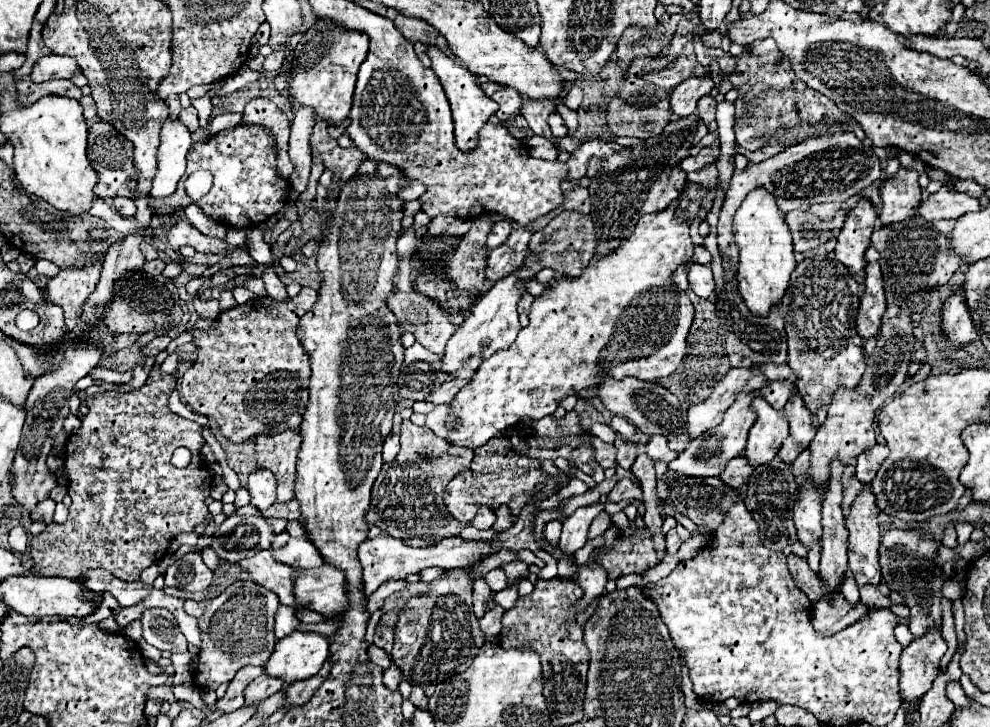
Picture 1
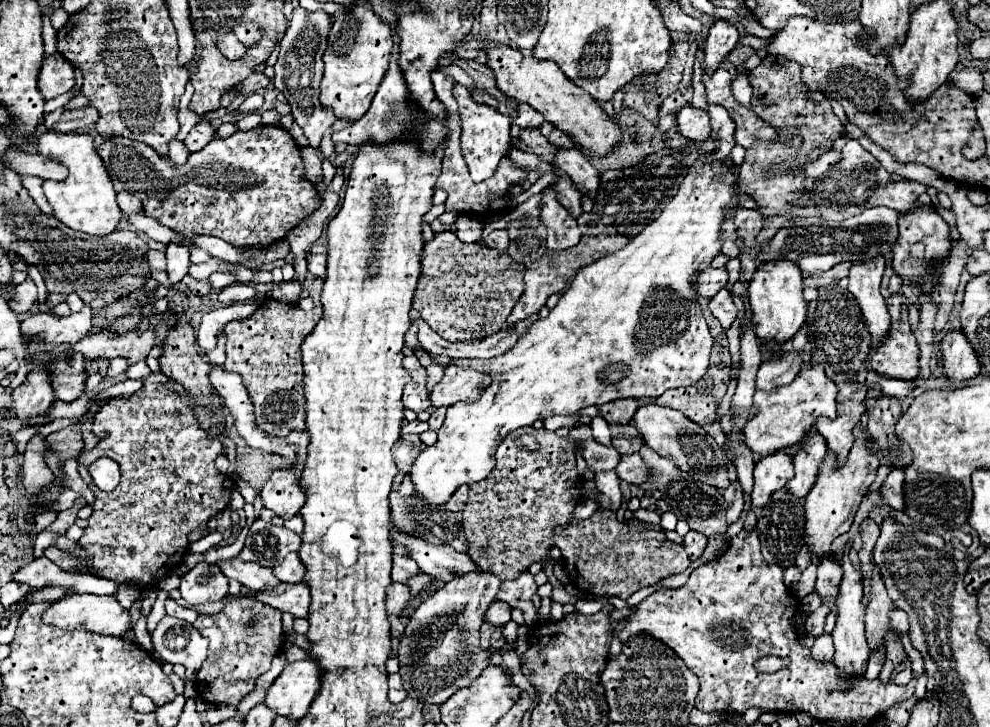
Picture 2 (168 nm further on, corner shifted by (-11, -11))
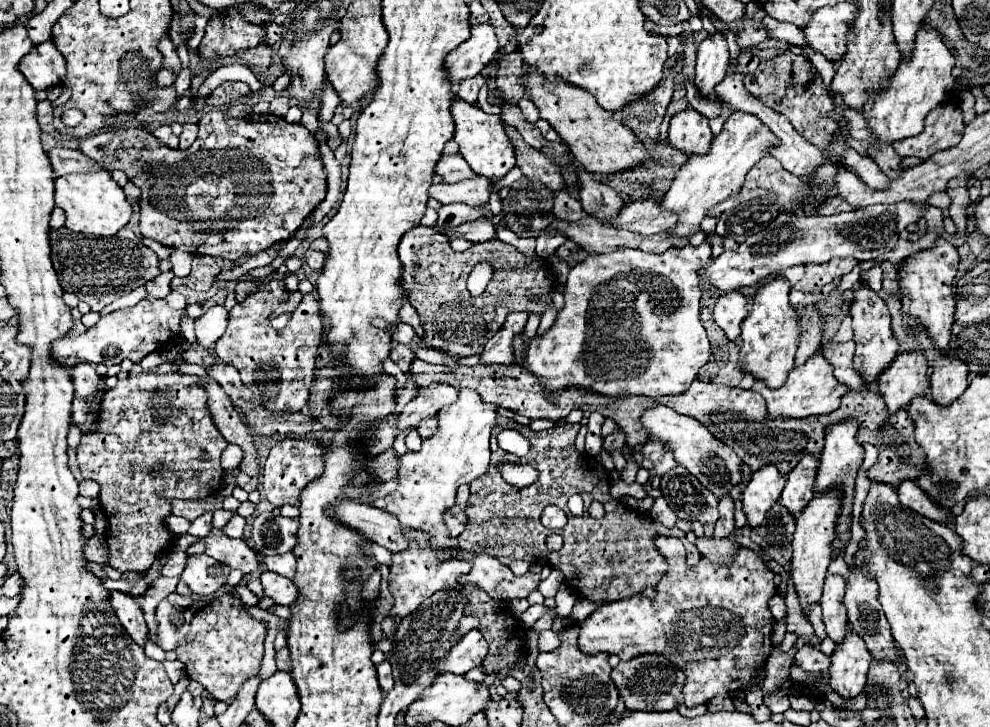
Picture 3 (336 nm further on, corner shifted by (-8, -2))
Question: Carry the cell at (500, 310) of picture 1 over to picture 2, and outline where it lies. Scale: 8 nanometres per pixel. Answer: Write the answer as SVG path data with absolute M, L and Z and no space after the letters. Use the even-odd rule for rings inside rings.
M449 365L445 377L431 389L429 399L433 401L433 407L441 407L441 405L449 407L459 401L467 401L467 403L477 401L485 391L481 387L481 381L487 375L489 373L477 369L469 369L469 367L459 369L459 365Z

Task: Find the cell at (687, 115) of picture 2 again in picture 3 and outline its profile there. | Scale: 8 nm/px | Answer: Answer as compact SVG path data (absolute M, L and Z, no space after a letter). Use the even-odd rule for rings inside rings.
M696 110L678 112L670 122L668 142L684 154L708 154L712 138L708 118Z

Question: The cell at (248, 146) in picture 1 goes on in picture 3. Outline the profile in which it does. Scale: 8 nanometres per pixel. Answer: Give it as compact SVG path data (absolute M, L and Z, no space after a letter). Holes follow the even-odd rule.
M212 110L212 112L202 114L198 120L198 126L200 126L198 138L194 140L194 144L188 150L170 150L168 146L162 146L162 142L158 142L148 130L126 128L126 130L102 132L102 134L94 134L94 136L84 138L80 142L80 152L86 154L88 158L96 160L98 164L102 164L106 170L124 170L126 172L128 180L134 182L142 192L140 194L140 234L146 238L158 240L160 244L164 244L168 248L178 248L178 250L184 250L188 254L220 256L226 260L240 260L246 254L258 254L276 242L290 240L294 236L294 232L302 226L302 222L312 214L312 210L326 196L326 170L324 170L318 140L314 138L314 134L310 134L310 130L306 130L302 124L290 124L284 118L278 118L272 114L246 114L246 116L234 118L234 116L228 116L226 112L220 112L220 110Z

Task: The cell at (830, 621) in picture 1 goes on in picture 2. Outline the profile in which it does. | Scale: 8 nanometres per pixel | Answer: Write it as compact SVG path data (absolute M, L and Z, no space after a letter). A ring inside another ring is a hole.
M821 633L819 637L815 637L815 643L813 643L813 647L811 647L811 653L813 653L813 657L815 657L817 661L823 661L823 663L831 661L831 657L833 657L833 653L835 653L831 635L829 635L829 633Z

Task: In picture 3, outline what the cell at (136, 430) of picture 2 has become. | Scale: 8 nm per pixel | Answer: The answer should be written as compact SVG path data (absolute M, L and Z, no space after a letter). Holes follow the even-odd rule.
M172 374L172 376L138 376L138 378L126 378L126 380L120 380L116 384L116 388L108 390L102 398L102 414L100 414L100 422L98 422L98 430L96 432L90 432L90 434L84 434L82 436L82 444L78 448L78 466L80 466L80 472L84 478L88 480L94 480L100 484L100 502L102 502L102 508L104 508L104 514L108 518L108 534L106 534L106 544L110 548L110 566L120 570L120 572L148 572L148 568L152 566L152 562L156 560L156 554L162 552L164 548L172 546L174 542L174 534L166 528L164 524L164 518L170 516L170 502L174 498L182 498L182 500L196 500L196 498L206 498L214 492L218 492L222 488L222 466L220 466L220 454L222 450L228 446L228 442L222 438L222 434L218 432L218 428L214 426L212 422L212 416L210 416L210 410L208 410L208 404L206 404L206 392L198 386L202 384L204 380L200 376L178 376L178 374ZM202 454L206 454L202 458ZM156 468L158 474L152 474L150 470Z

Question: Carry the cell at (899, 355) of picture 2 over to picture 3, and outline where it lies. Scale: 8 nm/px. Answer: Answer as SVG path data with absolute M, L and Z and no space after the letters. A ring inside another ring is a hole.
M902 352L894 364L882 372L878 378L878 390L886 400L890 414L896 414L898 410L910 406L914 398L926 394L930 388L926 370L928 364L924 362L922 352Z

